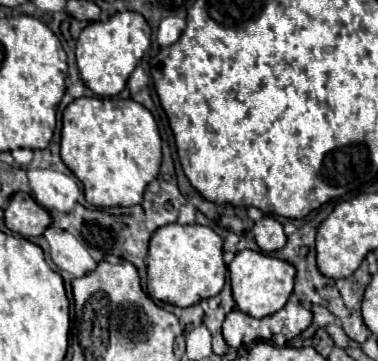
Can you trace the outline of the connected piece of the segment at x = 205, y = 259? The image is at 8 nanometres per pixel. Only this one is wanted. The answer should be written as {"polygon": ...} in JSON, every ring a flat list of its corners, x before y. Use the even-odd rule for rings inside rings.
{"polygon":[[168,224,158,228,150,238,148,250,148,294,156,300,176,304,176,306,194,306,198,298,212,298,222,292,226,282,226,264,222,260,224,240,208,226,200,224]]}

